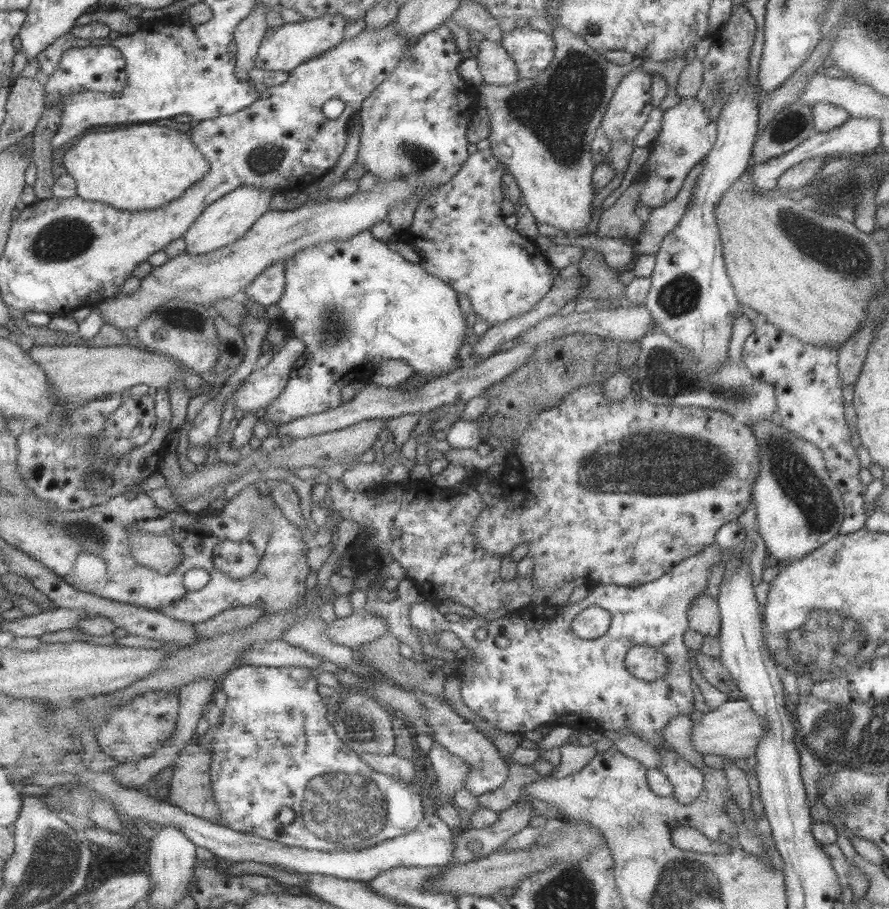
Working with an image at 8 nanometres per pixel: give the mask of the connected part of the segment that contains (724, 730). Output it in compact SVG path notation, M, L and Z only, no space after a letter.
M737 695L727 699L717 709L709 710L702 715L699 723L690 729L690 741L702 755L715 754L732 758L747 758L753 756L759 741L766 733L766 722L753 710L750 704Z

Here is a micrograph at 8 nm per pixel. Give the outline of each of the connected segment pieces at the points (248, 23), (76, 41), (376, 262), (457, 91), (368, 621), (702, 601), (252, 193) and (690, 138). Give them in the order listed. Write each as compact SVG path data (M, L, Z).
M258 1L253 5L249 14L246 14L245 18L236 24L232 39L236 44L234 73L239 82L249 82L248 70L254 66L253 61L267 27L266 10Z
M65 33L63 36L59 36L52 42L43 52L37 54L36 60L38 62L39 77L47 78L52 76L56 72L59 59L63 56L66 50L71 48L81 48L85 46L101 46L112 43L109 37L105 38L90 38L81 39L75 37L72 33Z
M369 229L357 231L357 234L353 234L353 236L350 236L344 241L328 240L320 245L305 247L295 254L288 256L284 260L284 279L285 282L281 296L276 302L277 308L282 312L282 317L277 319L276 322L281 329L286 329L289 337L294 337L301 341L305 345L305 350L299 354L297 360L294 360L291 371L289 372L289 380L287 380L285 388L281 390L281 394L269 406L265 406L265 415L263 418L271 420L274 424L280 425L294 418L309 414L318 414L339 407L347 398L350 390L360 380L366 378L374 370L375 366L383 360L397 359L398 361L404 361L413 368L414 373L435 374L435 377L445 376L459 368L457 352L461 345L463 345L462 342L467 334L465 319L463 319L457 305L459 296L446 282L431 276L431 274L425 272L417 263L405 260L401 254L392 251L387 246L387 242L384 243L375 239L369 232Z
M444 25L417 38L393 72L361 103L356 115L361 132L353 163L378 180L402 176L412 190L451 180L468 157L465 134L477 108L477 86L468 85L457 72L463 59L454 35Z
M355 611L349 616L326 623L324 633L328 639L354 649L366 642L375 640L388 631L385 619L363 612Z
M706 592L695 596L687 608L688 628L702 635L715 636L720 631L720 616L715 598Z
M251 185L238 186L218 198L215 202L204 208L204 211L193 221L193 224L182 235L186 244L186 252L190 255L207 254L212 250L220 249L235 242L252 228L252 224L266 210L269 209L271 198L282 192L267 187L254 187Z
M681 97L679 104L665 109L661 130L649 147L649 164L646 170L643 169L644 177L641 178L643 182L647 179L647 183L640 190L638 200L648 207L657 208L675 197L691 167L706 156L716 137L716 123L703 112L695 97Z

